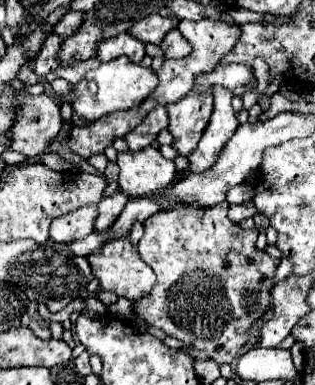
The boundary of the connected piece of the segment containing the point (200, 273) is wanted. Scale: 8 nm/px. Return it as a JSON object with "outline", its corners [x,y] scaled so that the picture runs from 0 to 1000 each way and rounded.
{"outline":[[[721,522],[663,543],[562,532],[562,543],[537,543],[537,553],[473,564],[454,579],[460,605],[435,636],[448,673],[492,704],[498,735],[486,740],[479,766],[460,766],[429,787],[429,813],[473,844],[517,855],[530,870],[613,891],[695,948],[733,943],[752,927],[752,912],[790,886],[797,844],[867,797],[860,745],[886,688],[886,673],[810,642],[816,595],[765,595],[752,579],[727,574],[721,548]]]}

